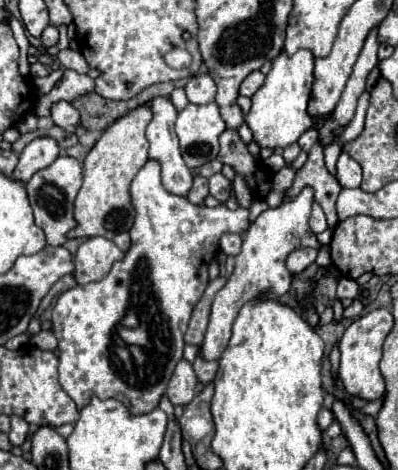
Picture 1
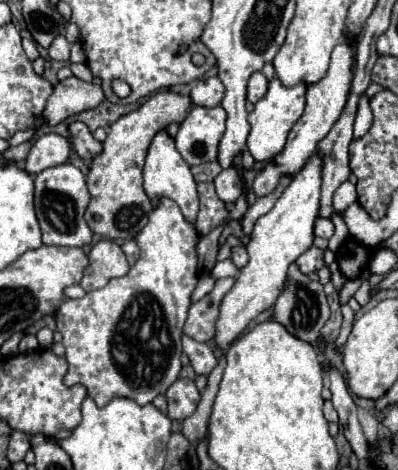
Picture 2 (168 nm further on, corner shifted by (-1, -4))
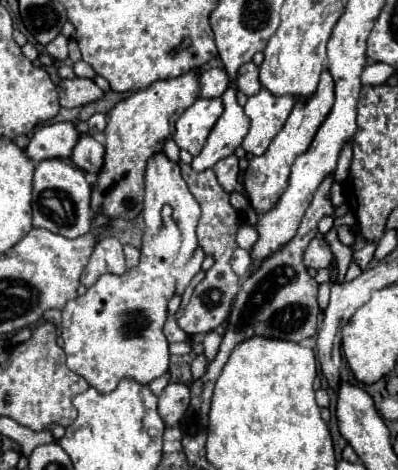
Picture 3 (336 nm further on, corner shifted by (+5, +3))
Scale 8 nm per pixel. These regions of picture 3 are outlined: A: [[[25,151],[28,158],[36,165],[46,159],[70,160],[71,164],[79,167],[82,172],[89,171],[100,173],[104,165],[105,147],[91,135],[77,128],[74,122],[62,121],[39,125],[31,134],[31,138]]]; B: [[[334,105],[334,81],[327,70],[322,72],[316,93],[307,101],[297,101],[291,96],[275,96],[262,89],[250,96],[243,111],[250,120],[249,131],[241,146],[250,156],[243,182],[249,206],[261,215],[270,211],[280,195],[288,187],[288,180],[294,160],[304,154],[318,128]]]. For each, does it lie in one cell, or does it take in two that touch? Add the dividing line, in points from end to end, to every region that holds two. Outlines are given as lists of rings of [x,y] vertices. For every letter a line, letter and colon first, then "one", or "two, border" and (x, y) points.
A: two, border (83, 132), (71, 150), (70, 159)
B: two, border (295, 102), (285, 122), (269, 143), (267, 149), (260, 155), (250, 157)

